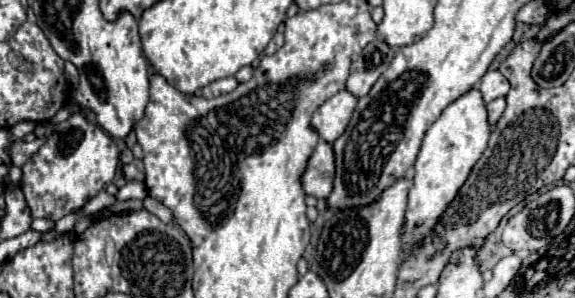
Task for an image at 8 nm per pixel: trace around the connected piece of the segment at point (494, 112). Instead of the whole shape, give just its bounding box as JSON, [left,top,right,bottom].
[488,99,506,125]

